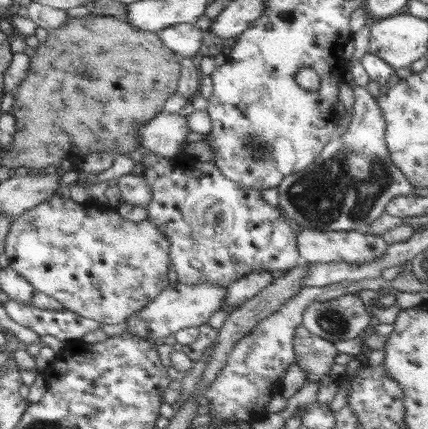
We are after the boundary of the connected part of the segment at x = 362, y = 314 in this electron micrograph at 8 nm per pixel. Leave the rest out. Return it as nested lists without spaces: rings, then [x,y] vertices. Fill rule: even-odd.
[[[343,294],[325,302],[311,302],[303,310],[301,326],[327,340],[329,344],[339,340],[357,338],[371,324],[369,312],[363,308],[357,294]]]

